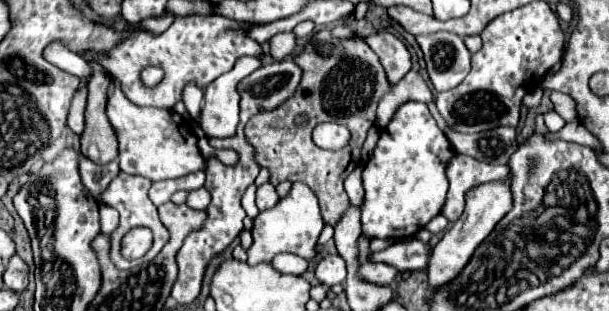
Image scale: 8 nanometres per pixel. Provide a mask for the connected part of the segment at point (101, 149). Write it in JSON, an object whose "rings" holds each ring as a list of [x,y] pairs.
{"rings":[[[99,64],[91,66],[93,78],[89,80],[89,98],[85,110],[85,132],[81,134],[81,152],[97,164],[109,164],[111,160],[117,158],[117,136],[105,114],[107,88],[111,80]]]}

